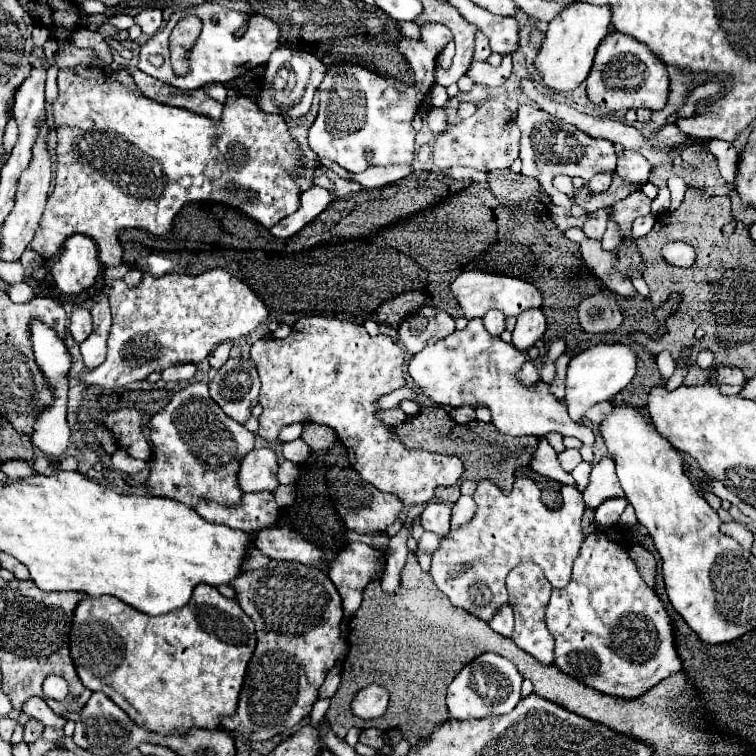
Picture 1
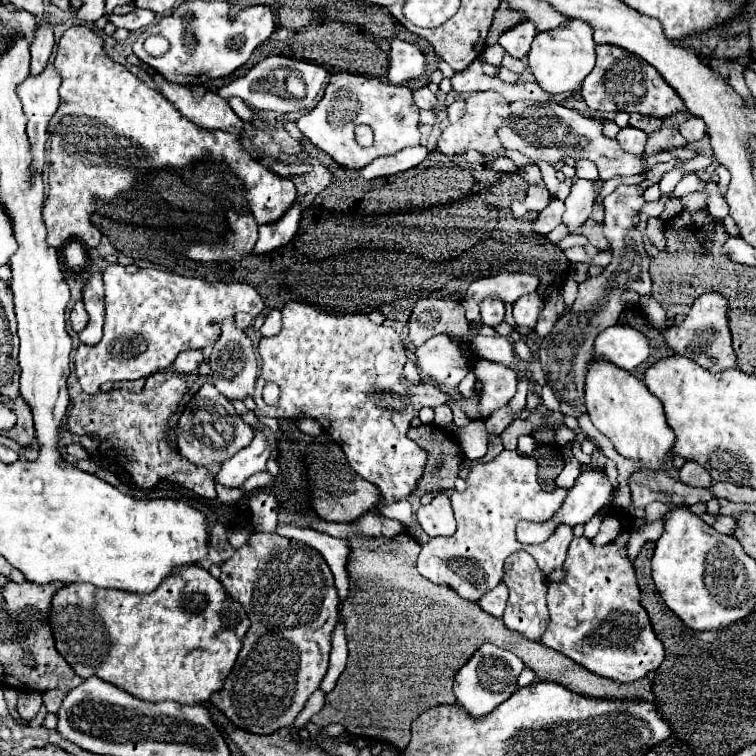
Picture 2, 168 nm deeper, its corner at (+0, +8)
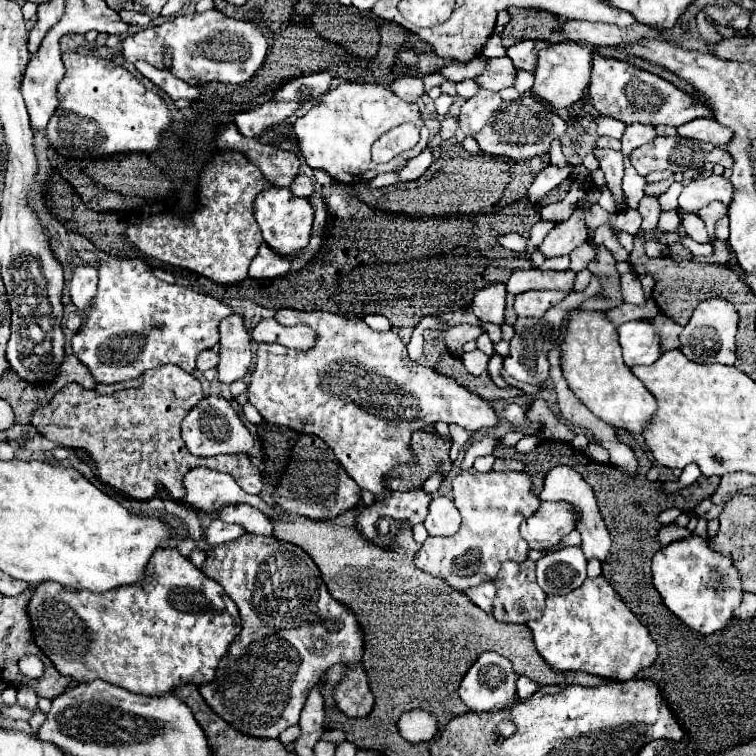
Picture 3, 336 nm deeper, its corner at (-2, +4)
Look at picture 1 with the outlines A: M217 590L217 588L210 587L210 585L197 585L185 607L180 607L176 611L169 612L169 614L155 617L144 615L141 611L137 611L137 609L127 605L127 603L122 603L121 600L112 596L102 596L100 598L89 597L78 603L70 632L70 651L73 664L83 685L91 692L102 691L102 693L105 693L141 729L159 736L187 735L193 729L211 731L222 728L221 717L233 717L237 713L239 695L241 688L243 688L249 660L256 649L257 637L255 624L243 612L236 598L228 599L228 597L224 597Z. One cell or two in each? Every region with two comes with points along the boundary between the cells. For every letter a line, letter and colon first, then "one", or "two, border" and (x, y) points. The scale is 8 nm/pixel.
A: one

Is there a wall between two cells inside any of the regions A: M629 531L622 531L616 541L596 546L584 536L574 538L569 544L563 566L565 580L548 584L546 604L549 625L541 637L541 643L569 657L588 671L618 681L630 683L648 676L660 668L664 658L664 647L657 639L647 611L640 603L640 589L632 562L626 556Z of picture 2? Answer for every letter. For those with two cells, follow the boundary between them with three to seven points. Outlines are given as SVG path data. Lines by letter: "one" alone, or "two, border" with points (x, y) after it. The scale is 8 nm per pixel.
A: one

